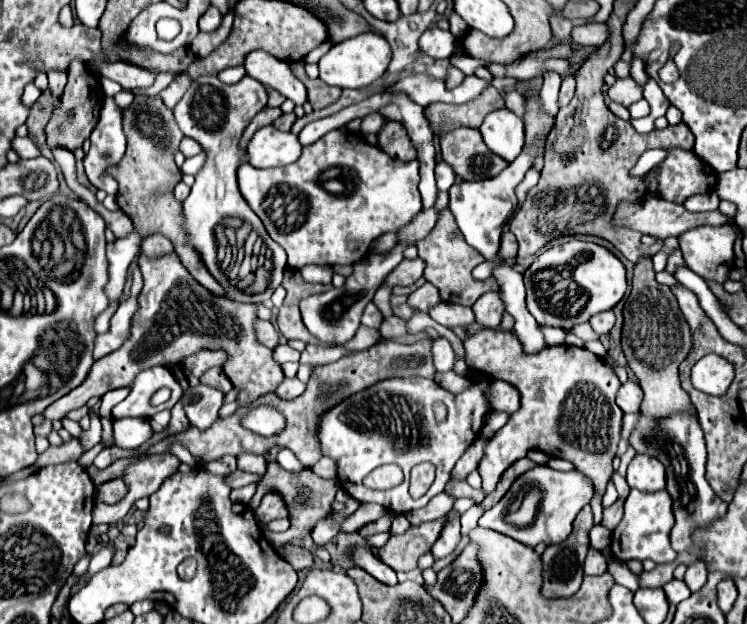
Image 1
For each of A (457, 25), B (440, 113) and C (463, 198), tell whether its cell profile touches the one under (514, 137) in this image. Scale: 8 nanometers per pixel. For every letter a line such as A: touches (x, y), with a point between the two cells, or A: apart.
A: apart
B: touches (488, 113)
C: touches (519, 154)

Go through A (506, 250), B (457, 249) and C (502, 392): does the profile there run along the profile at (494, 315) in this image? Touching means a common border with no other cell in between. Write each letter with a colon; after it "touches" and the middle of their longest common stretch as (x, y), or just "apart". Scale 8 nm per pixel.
A: apart
B: touches (483, 294)
C: apart

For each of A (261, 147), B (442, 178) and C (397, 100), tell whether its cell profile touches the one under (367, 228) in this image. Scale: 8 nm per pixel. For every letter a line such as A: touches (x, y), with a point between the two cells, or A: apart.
A: touches (275, 166)
B: apart
C: touches (419, 182)

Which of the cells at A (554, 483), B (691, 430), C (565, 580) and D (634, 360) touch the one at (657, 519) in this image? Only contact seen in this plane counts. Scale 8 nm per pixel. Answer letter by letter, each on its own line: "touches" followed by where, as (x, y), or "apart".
A: apart
B: touches (674, 520)
C: apart
D: apart

